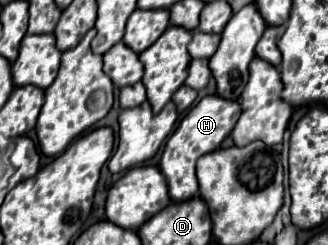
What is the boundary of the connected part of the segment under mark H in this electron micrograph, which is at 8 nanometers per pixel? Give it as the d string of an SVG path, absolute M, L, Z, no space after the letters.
M204 96L196 106L190 108L190 112L178 124L174 134L168 138L162 152L162 160L160 160L160 170L166 176L172 200L176 202L190 200L192 196L198 194L198 180L194 174L196 160L208 152L214 152L222 144L222 140L232 132L234 124L238 122L240 112L242 110L238 102L226 100L220 96Z

